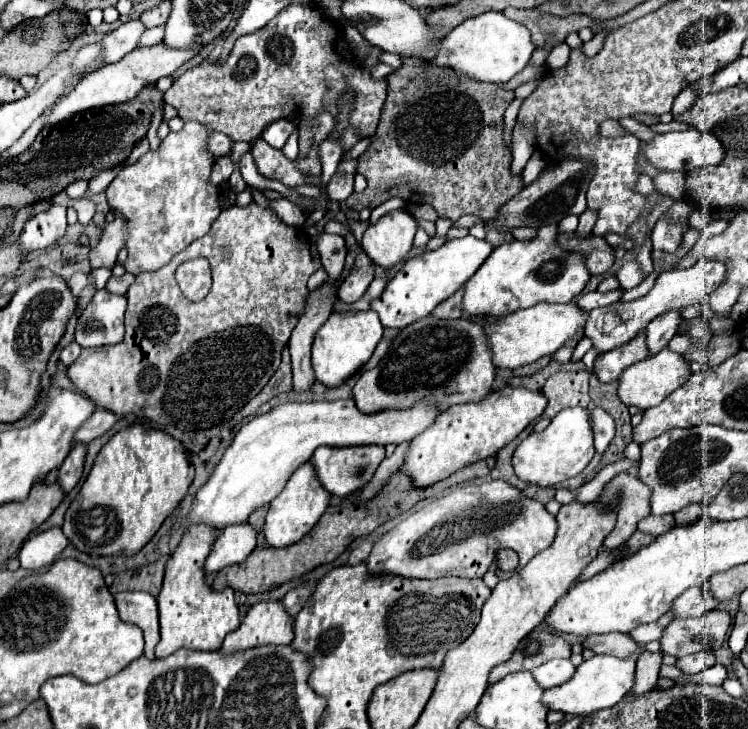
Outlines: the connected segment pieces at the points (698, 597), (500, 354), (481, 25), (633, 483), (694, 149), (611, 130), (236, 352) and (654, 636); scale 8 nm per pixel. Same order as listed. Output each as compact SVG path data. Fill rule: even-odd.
M695 586L685 590L677 600L673 600L673 608L669 608L669 612L673 614L673 618L693 618L713 610L715 604L715 600L705 596L703 586Z
M535 304L531 308L521 308L501 318L493 316L477 316L477 318L485 328L487 344L489 350L493 352L493 364L497 368L515 370L519 366L539 360L545 354L553 356L567 342L567 338L573 338L577 334L579 326L587 322L587 316L589 314L575 304Z
M483 12L453 28L445 36L445 44L441 44L441 56L427 66L449 68L461 78L503 84L527 66L533 50L535 44L523 24L507 18L503 12Z
M617 474L607 486L605 490L601 492L599 496L599 502L605 504L605 508L617 508L617 524L615 524L615 530L609 532L609 536L605 538L605 544L609 550L613 548L619 548L621 544L625 544L629 540L629 536L637 530L637 522L643 520L645 516L649 516L649 496L651 496L651 490L633 474Z
M689 128L685 132L657 134L653 140L649 140L645 144L643 154L651 166L655 166L657 170L665 170L665 172L689 172L691 168L719 164L725 158L725 150L723 150L721 142L715 136L707 136L695 128Z
M605 120L605 124L601 124L601 136L609 136L609 138L617 138L617 136L625 136L627 130L619 126L619 122L615 120Z
M251 202L249 206L231 206L227 210L223 210L219 214L219 218L213 222L209 234L205 234L201 240L195 240L187 250L179 252L169 266L163 266L161 270L155 270L155 272L143 272L135 278L133 286L129 288L127 292L127 298L129 298L129 308L125 312L125 338L123 342L115 344L115 346L107 346L107 348L87 348L81 352L81 356L77 358L75 364L71 364L67 368L67 374L69 378L73 380L73 384L77 386L79 392L85 392L97 406L109 410L109 412L115 412L115 414L135 414L135 416L141 416L141 418L149 418L157 424L169 424L169 422L175 422L181 430L203 430L203 428L213 428L225 420L229 420L235 412L239 412L243 406L245 406L245 392L247 392L247 402L257 396L261 392L261 388L269 382L269 378L277 372L279 364L281 364L281 350L287 346L289 342L289 336L301 316L301 312L305 310L305 304L307 304L307 296L309 296L309 290L307 290L307 280L313 272L317 272L321 268L321 260L319 258L311 258L311 252L309 252L309 238L305 232L299 232L299 228L295 226L287 226L277 214L275 210L271 208L263 208L263 206L257 206L255 202ZM211 232L219 232L219 244L215 240L215 236ZM197 256L203 256L211 262L211 272L213 272L213 288L211 292L207 294L207 298L203 298L201 302L191 302L183 296L183 292L179 292L179 286L177 286L177 280L175 280L175 270L181 262L185 260L191 260L191 258L197 258Z
M651 622L651 624L641 624L641 626L633 628L629 634L631 634L631 638L633 638L635 642L647 644L647 642L651 642L651 640L659 640L661 634L663 634L663 630L661 630L655 622Z

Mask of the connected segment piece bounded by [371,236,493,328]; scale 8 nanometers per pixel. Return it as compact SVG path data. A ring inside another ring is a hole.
M465 236L447 240L437 250L425 250L415 258L407 258L403 268L393 276L393 280L387 282L381 296L371 302L371 310L379 314L381 324L385 328L405 328L407 324L429 316L435 306L439 306L443 300L455 294L487 260L491 252L493 246L487 240Z

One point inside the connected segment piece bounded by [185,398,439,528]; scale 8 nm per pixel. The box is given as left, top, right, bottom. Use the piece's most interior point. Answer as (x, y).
(266, 451)

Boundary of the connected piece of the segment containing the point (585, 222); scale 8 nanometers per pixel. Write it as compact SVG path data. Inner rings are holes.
M587 208L587 210L585 210L581 216L579 216L577 234L583 234L583 236L591 234L591 230L593 230L595 222L597 222L597 212L593 212L593 210L589 210L589 208Z

